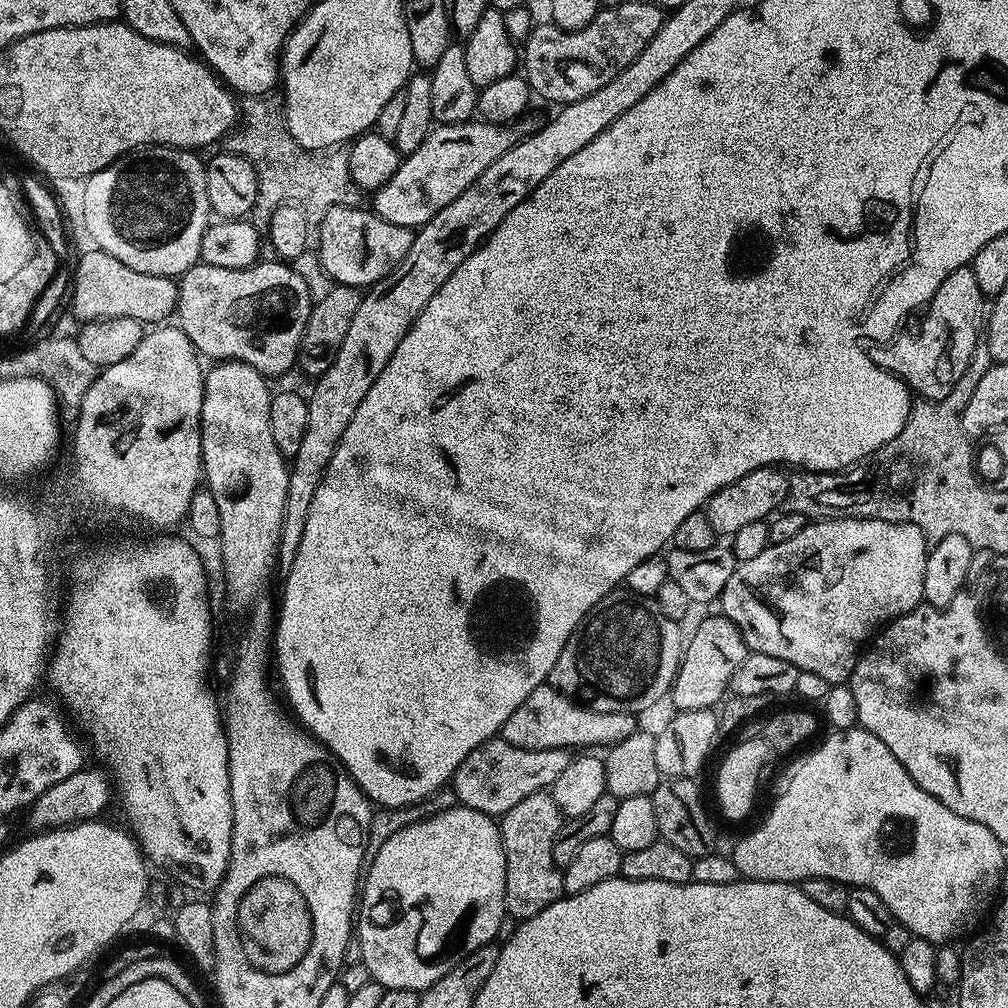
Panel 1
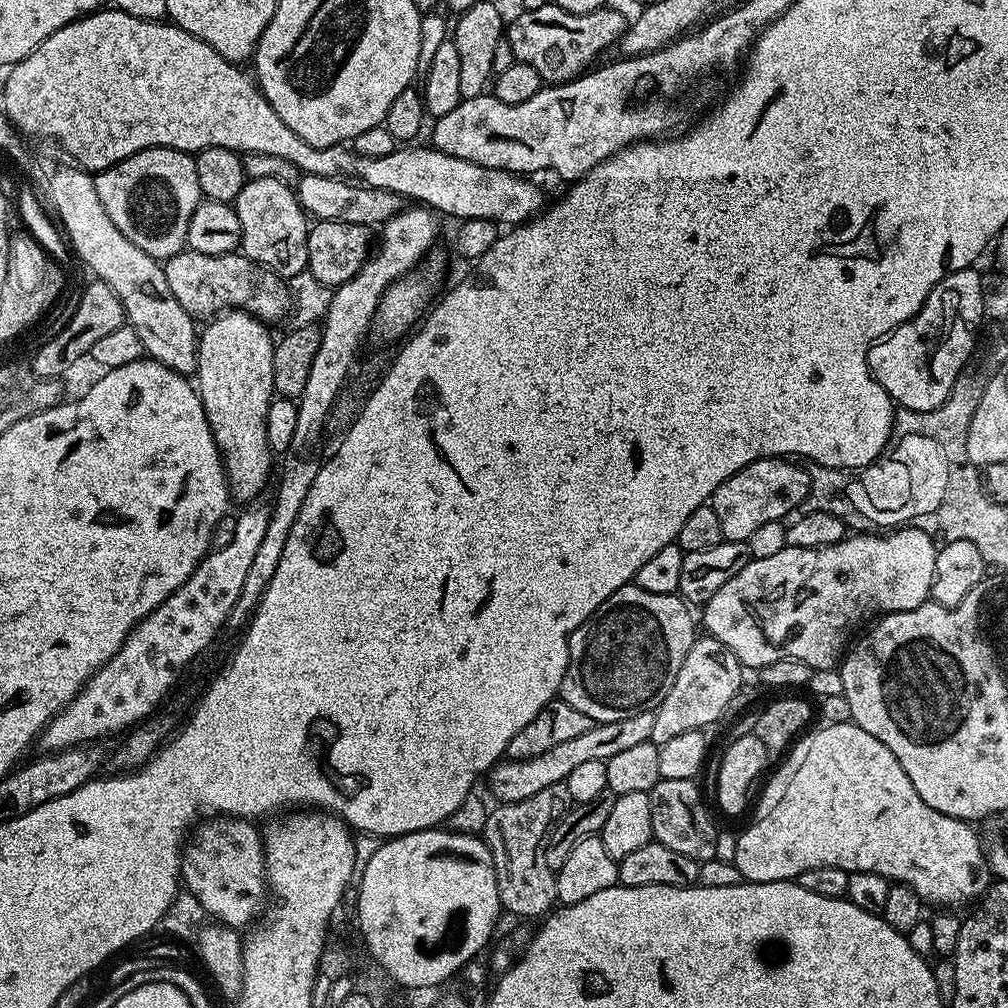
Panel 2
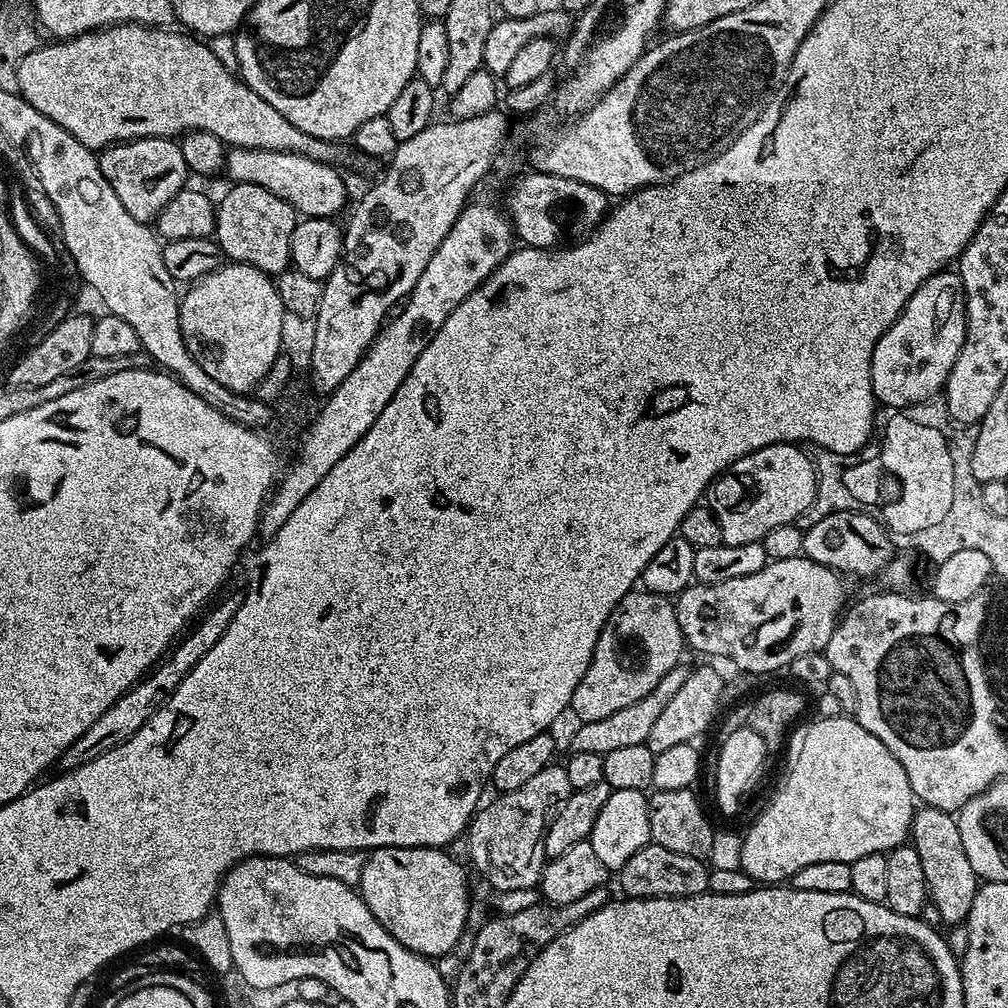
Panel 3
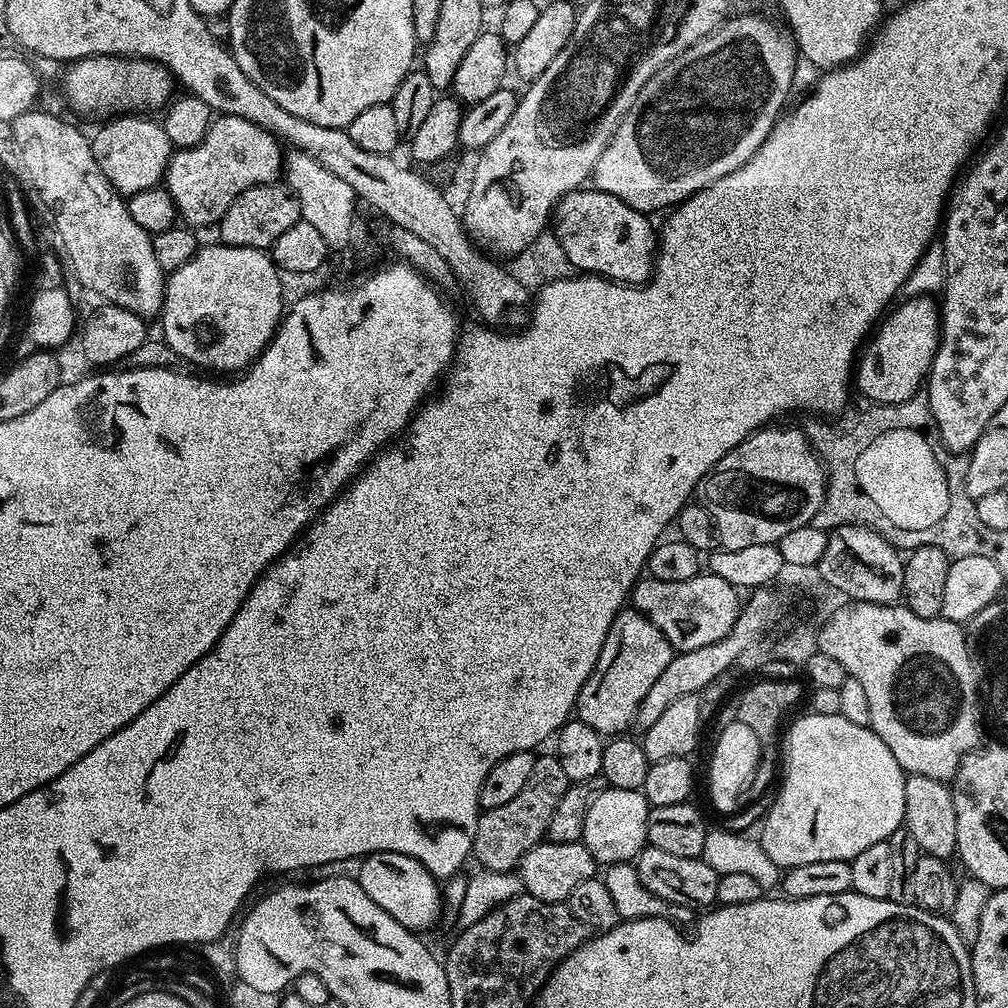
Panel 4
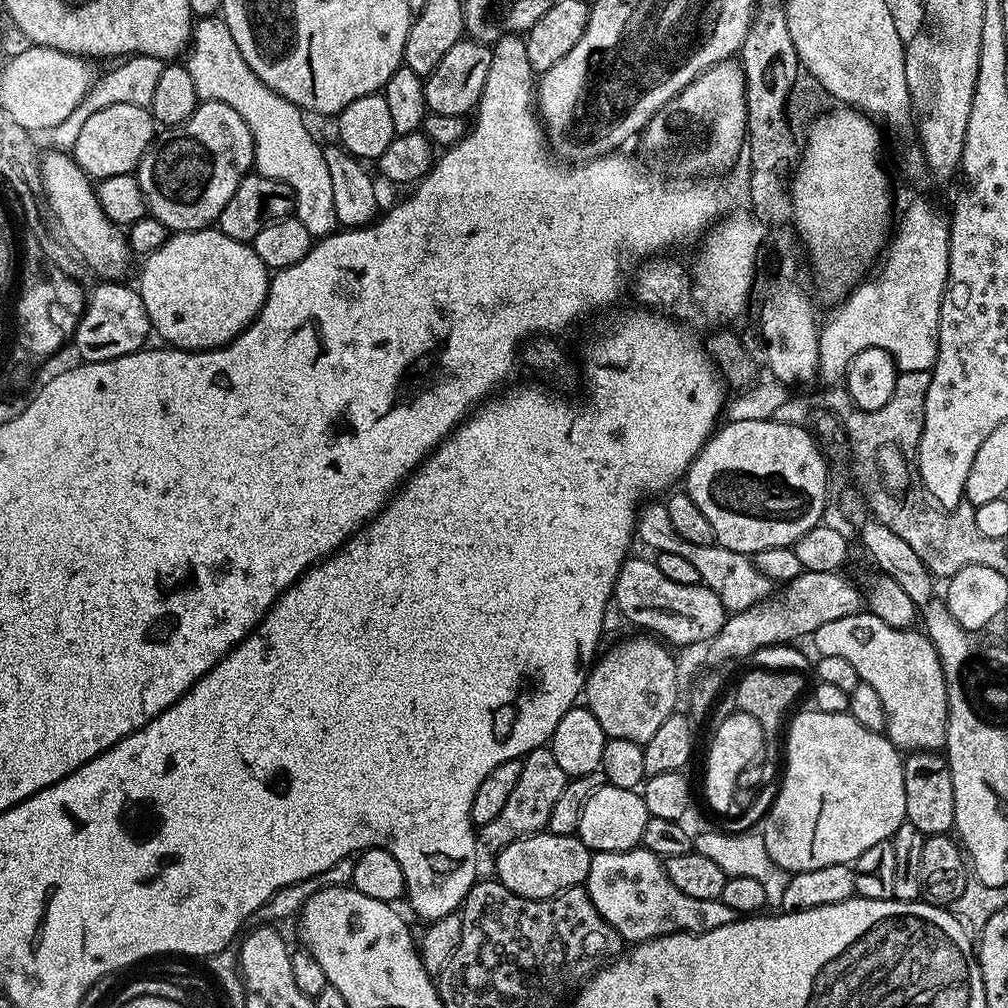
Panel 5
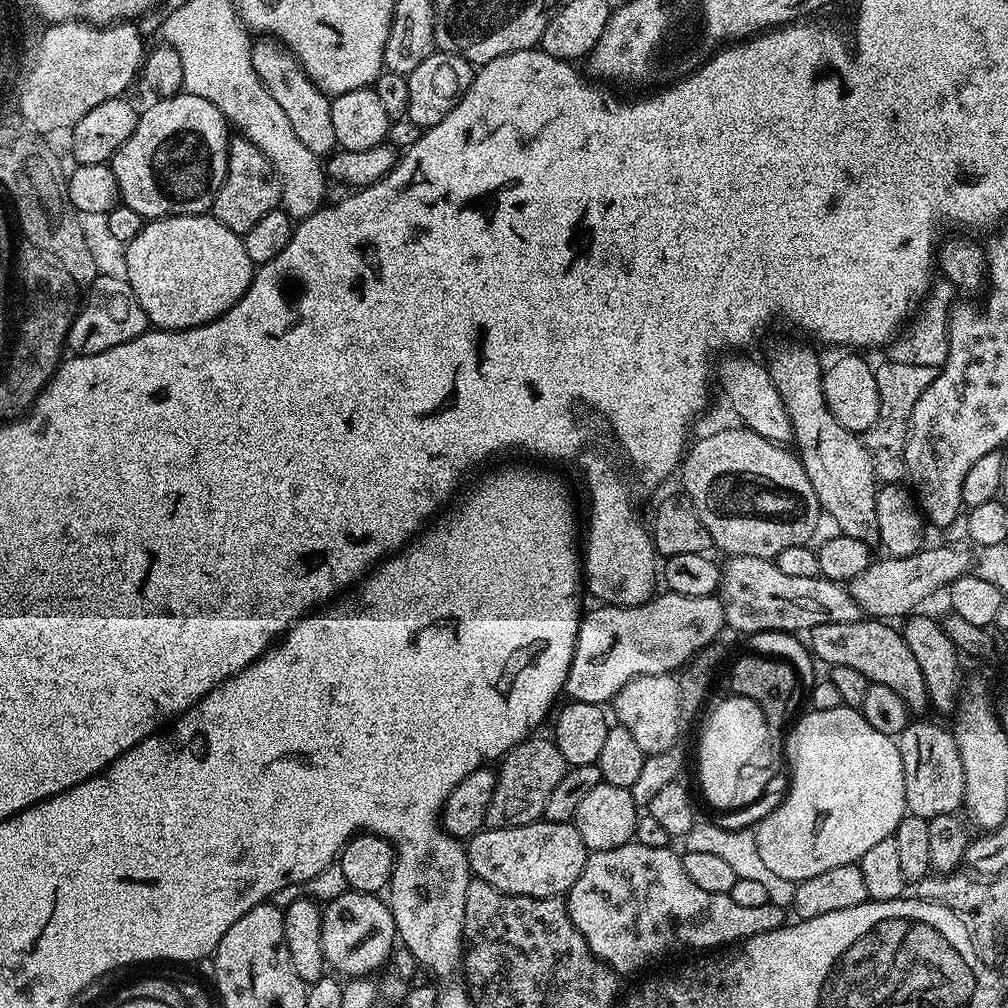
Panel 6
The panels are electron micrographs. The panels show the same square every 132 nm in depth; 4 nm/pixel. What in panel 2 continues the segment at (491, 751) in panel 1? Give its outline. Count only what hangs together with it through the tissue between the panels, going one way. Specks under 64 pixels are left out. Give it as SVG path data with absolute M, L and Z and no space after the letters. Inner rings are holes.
M654 711L639 712L630 718L618 718L618 722L606 722L605 724L593 723L586 734L579 738L573 738L567 742L561 742L553 746L538 758L526 758L525 760L501 759L499 764L487 773L488 788L492 791L493 801L509 804L510 802L522 802L522 798L531 798L533 794L539 794L546 790L546 786L563 784L564 780L573 770L585 762L607 761L614 758L614 754L624 752L626 749L638 746L641 742L651 740L654 730Z

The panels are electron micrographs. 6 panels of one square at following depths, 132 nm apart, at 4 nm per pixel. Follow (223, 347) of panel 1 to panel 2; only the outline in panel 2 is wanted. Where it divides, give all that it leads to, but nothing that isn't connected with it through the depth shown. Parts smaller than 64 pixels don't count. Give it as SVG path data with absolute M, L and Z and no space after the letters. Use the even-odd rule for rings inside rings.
M185 250L163 261L162 267L178 306L193 318L211 318L229 310L248 312L265 322L283 321L289 315L289 285L275 272L256 264L239 251L211 256Z

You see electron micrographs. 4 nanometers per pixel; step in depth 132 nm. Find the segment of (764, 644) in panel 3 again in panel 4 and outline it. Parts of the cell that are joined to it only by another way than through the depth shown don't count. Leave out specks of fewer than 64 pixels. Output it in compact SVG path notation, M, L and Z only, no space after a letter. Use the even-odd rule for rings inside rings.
M701 574L694 578L686 578L686 582L662 582L651 578L641 578L632 585L632 595L630 604L635 611L641 612L668 641L672 643L676 652L686 650L698 650L698 646L710 646L710 642L718 642L726 638L736 625L736 620L740 617L742 600L739 600L737 589L732 587L730 582L711 574Z

